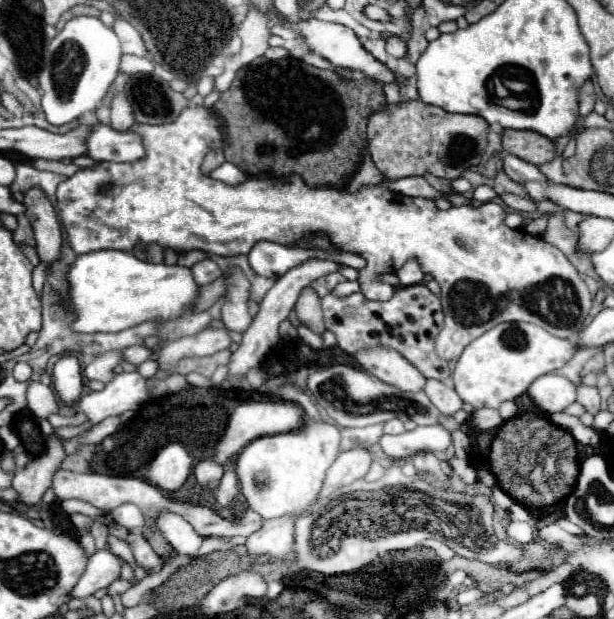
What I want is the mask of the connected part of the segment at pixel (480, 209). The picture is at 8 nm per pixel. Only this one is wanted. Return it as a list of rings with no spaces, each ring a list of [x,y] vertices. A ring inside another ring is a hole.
[[[203,104],[199,106],[191,106],[191,108],[185,108],[183,114],[175,120],[175,122],[169,122],[169,124],[159,124],[159,126],[143,126],[143,124],[133,124],[131,126],[131,132],[137,132],[141,138],[143,138],[143,148],[145,148],[145,156],[141,160],[135,160],[135,162],[101,162],[93,168],[83,168],[79,172],[73,174],[73,178],[67,178],[63,180],[59,186],[57,186],[57,208],[59,208],[59,220],[61,220],[61,226],[65,228],[65,234],[67,234],[67,246],[75,250],[75,254],[85,254],[85,252],[93,252],[93,250],[103,250],[103,248],[115,248],[115,250],[127,250],[131,252],[135,246],[147,250],[151,244],[157,244],[161,248],[171,248],[175,252],[191,252],[191,250],[203,250],[203,252],[209,252],[209,254],[217,254],[217,256],[239,256],[239,254],[249,254],[249,250],[261,242],[261,240],[271,240],[271,242],[277,242],[277,244],[285,244],[285,246],[291,246],[293,242],[297,242],[303,234],[307,232],[325,232],[329,234],[329,240],[333,244],[337,244],[341,250],[345,252],[355,252],[359,256],[363,256],[367,260],[367,268],[361,270],[361,276],[359,276],[359,282],[363,286],[363,294],[365,298],[373,301],[387,301],[395,292],[395,288],[377,282],[377,276],[379,274],[385,274],[385,272],[397,272],[409,258],[417,258],[423,272],[425,274],[431,274],[439,286],[441,286],[441,302],[443,302],[443,314],[445,314],[445,324],[443,324],[443,330],[439,332],[437,340],[435,340],[435,350],[439,354],[439,358],[443,360],[457,360],[463,352],[463,348],[475,340],[477,336],[485,334],[487,330],[491,330],[493,326],[501,324],[501,322],[531,322],[531,324],[537,324],[541,328],[545,328],[549,334],[553,336],[559,336],[559,338],[575,338],[579,334],[579,330],[583,328],[583,322],[589,314],[589,308],[591,308],[591,292],[587,288],[587,284],[583,282],[583,278],[579,276],[579,272],[575,270],[575,266],[563,256],[563,252],[559,252],[555,246],[547,244],[543,238],[539,236],[531,236],[527,234],[525,230],[511,230],[503,224],[503,218],[505,218],[505,208],[495,204],[495,202],[485,202],[481,206],[453,206],[451,210],[439,210],[433,200],[427,200],[427,198],[408,197],[393,194],[389,188],[385,188],[383,184],[379,186],[367,186],[367,188],[361,188],[359,192],[351,194],[347,190],[327,190],[327,188],[319,188],[319,190],[311,190],[309,186],[305,186],[305,182],[301,178],[267,178],[267,176],[257,176],[257,178],[247,178],[243,184],[239,186],[227,186],[219,180],[213,180],[211,176],[205,176],[201,172],[201,162],[205,158],[205,154],[211,150],[211,146],[219,146],[219,148],[225,148],[227,146],[227,140],[225,140],[225,122],[223,118],[213,110],[213,108],[207,108]]]

